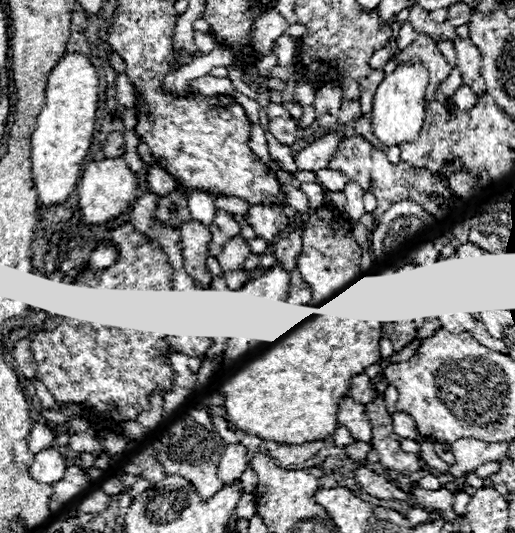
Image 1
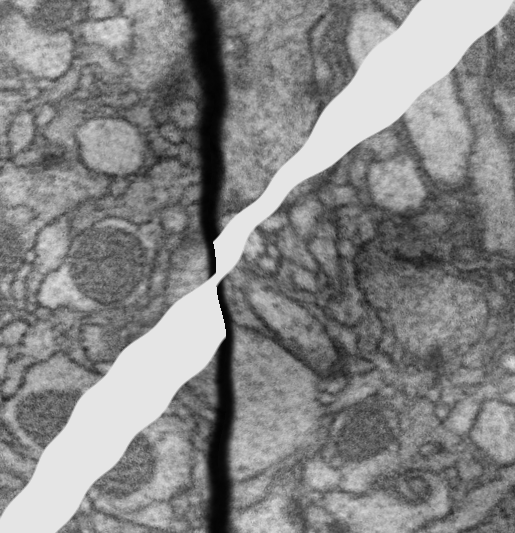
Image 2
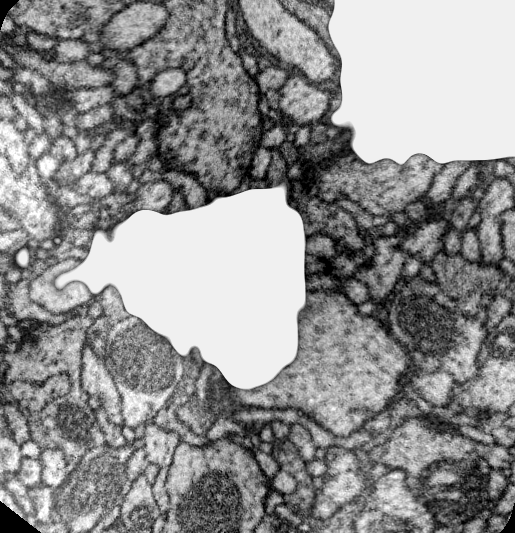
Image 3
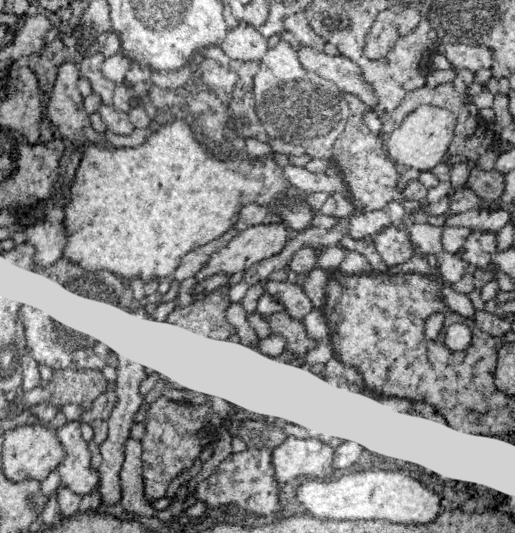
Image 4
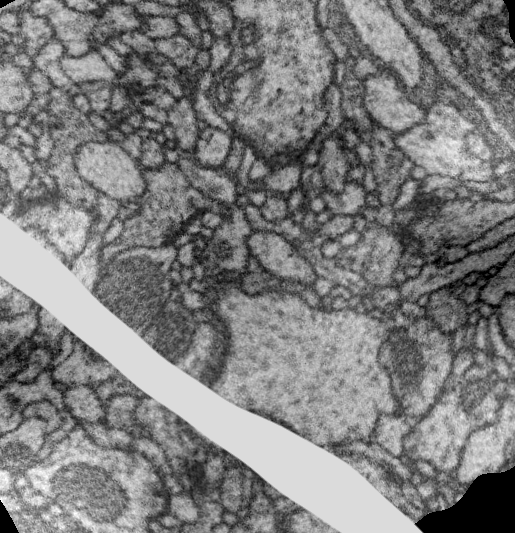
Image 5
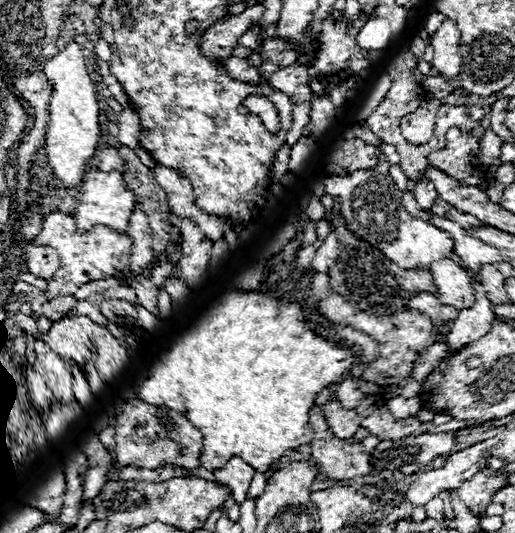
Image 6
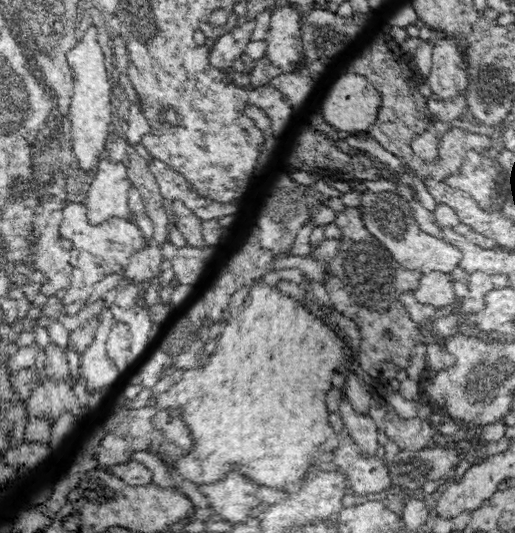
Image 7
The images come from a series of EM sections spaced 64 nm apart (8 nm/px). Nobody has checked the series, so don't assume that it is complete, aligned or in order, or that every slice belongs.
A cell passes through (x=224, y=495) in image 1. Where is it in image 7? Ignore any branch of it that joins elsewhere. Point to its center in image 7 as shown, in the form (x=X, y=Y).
(x=106, y=501)

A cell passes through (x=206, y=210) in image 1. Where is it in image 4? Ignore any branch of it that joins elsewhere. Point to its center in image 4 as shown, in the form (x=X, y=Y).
(x=315, y=327)

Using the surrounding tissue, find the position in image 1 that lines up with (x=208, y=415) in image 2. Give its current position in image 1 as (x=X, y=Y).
(x=373, y=371)

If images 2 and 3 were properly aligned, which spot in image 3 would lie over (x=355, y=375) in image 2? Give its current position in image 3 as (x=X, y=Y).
(x=362, y=271)

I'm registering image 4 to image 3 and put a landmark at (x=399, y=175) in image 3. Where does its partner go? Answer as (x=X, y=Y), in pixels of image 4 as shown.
(x=165, y=441)

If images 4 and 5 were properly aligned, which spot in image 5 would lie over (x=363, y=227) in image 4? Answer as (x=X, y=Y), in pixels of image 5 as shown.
(x=214, y=181)

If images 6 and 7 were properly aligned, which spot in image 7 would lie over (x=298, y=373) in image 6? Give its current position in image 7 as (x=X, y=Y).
(x=312, y=358)

